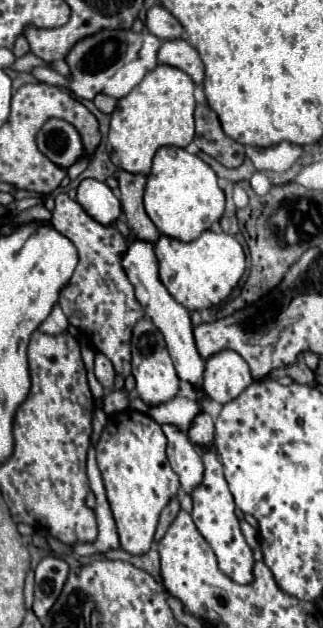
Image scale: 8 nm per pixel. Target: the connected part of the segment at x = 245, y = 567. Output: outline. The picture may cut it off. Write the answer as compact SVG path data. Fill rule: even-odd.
M202 409L190 423L188 427L188 439L202 449L202 461L204 461L204 479L202 483L192 491L192 501L194 501L194 509L192 509L192 519L198 527L198 531L202 533L202 537L206 539L206 543L212 547L216 559L218 559L218 567L222 573L226 573L232 581L240 583L240 585L248 585L254 581L254 555L252 549L248 547L242 531L240 531L240 521L236 517L236 507L234 507L234 499L232 493L226 485L224 473L222 473L222 463L218 461L216 455L216 447L214 447L214 421L212 417Z

